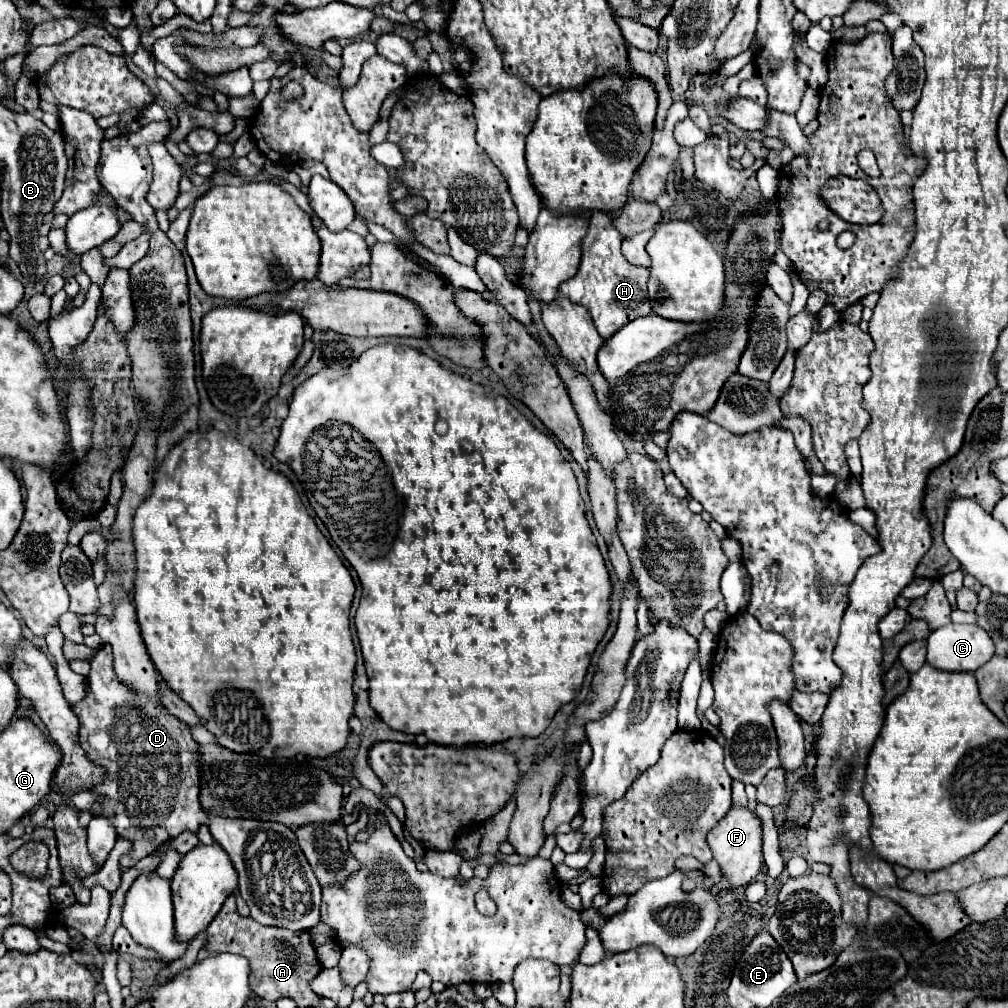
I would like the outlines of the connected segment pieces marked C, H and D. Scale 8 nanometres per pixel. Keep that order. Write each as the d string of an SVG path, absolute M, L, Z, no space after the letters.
M948 624L928 636L926 662L944 672L976 672L994 656L992 638L976 624Z
M592 212L588 222L588 232L582 240L582 260L578 272L574 278L566 280L558 288L558 296L568 298L572 304L580 304L588 308L594 326L604 340L616 334L628 322L640 316L648 316L652 312L646 292L650 270L628 264L628 260L624 260L620 252L620 244L622 244L622 236L612 226L610 216L604 212Z
M108 644L98 648L90 664L92 668L88 674L88 692L80 702L72 704L72 710L80 720L80 746L84 748L84 754L90 762L102 766L106 774L100 784L90 788L98 794L98 802L90 806L88 812L92 816L108 816L112 826L118 830L118 838L132 842L132 850L120 856L120 868L132 868L138 860L154 852L172 836L178 836L186 830L196 834L202 824L208 824L208 816L202 814L204 811L198 804L200 770L196 764L196 742L192 740L188 726L176 720L176 716L168 714L162 704L148 704L144 696L136 696L136 692L124 688L124 684L116 680L114 656Z

